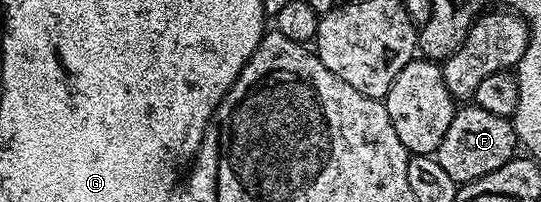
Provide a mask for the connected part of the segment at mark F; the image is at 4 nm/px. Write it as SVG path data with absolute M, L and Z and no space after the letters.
M472 102L467 106L457 107L450 122L450 130L446 130L446 138L442 138L434 155L442 170L446 170L446 174L450 174L457 185L463 186L470 180L477 180L498 170L517 155L516 148L518 149L518 141L511 119L490 114L490 110L482 110Z

